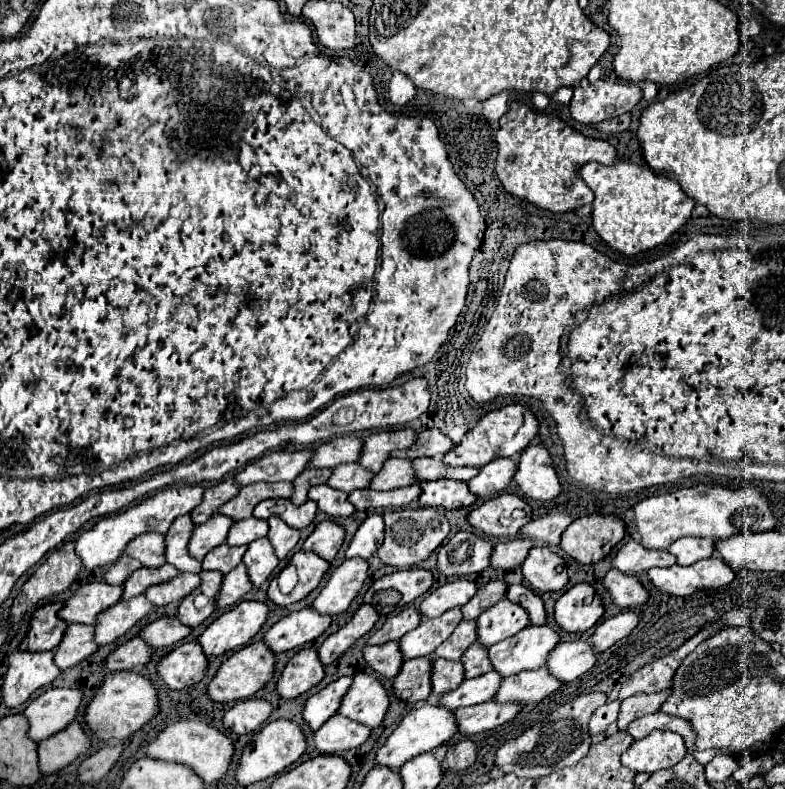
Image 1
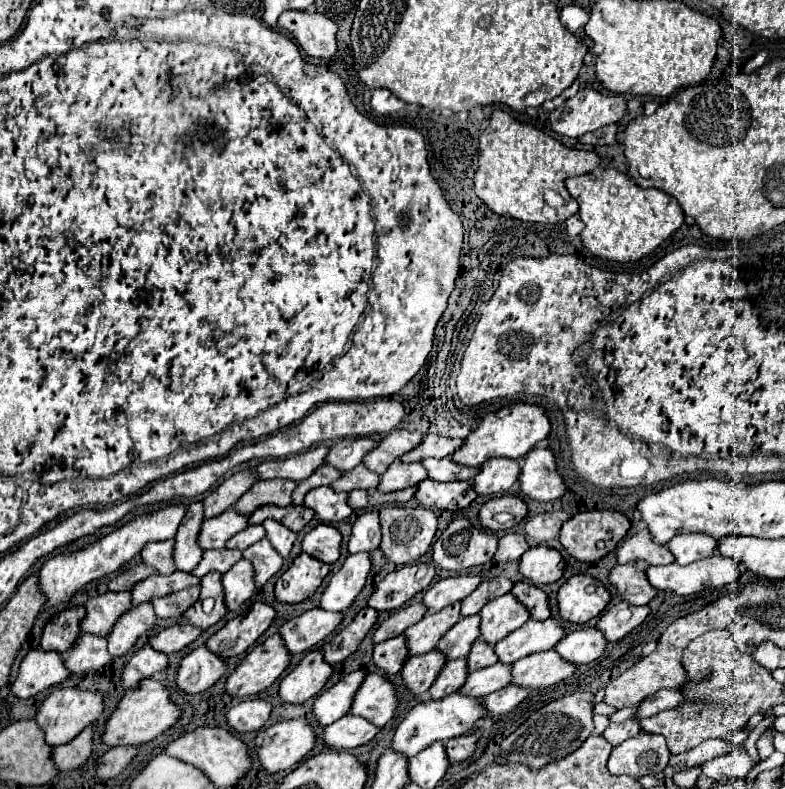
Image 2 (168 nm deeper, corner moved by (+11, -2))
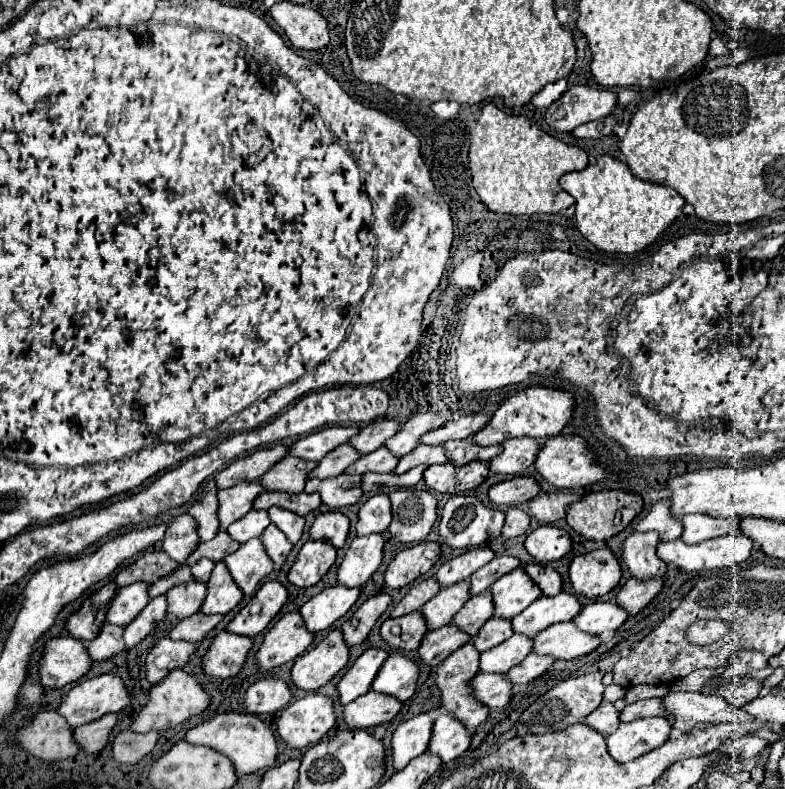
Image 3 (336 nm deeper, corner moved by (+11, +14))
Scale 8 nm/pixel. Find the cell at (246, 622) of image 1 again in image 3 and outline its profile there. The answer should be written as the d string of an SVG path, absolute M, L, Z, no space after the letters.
M270 580L256 592L250 604L246 604L234 616L234 620L228 624L226 630L244 636L256 636L272 622L272 618L282 610L286 600L288 600L288 590L280 582Z

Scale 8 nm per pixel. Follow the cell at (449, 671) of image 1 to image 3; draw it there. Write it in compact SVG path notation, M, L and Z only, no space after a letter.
M466 644L464 648L458 648L456 652L452 652L452 656L448 656L442 664L438 664L438 678L436 678L436 686L442 690L442 706L452 716L462 720L464 726L470 730L476 730L488 718L488 712L490 712L486 704L474 698L474 692L470 686L470 680L480 670L478 664L480 664L480 652L474 648L474 644Z

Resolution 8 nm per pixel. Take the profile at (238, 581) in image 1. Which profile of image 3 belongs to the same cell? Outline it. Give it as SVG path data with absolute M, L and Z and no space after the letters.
M254 538L246 544L242 544L234 554L224 558L224 564L228 566L234 582L240 586L240 590L246 596L252 596L256 586L272 572L274 562L264 550L262 540Z

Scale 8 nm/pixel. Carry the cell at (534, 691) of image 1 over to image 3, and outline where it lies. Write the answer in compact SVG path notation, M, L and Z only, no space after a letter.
M574 622L552 624L534 636L534 652L548 654L558 660L572 660L598 648L600 636L580 630Z

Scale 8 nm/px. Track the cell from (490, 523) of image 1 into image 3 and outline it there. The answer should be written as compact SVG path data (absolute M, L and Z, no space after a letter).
M516 476L512 480L494 484L490 488L488 496L494 504L516 506L516 504L522 504L522 502L536 498L538 492L540 492L540 484L532 476Z

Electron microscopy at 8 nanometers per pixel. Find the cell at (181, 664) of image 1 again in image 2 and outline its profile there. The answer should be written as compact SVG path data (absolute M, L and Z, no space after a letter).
M200 646L180 660L174 682L186 694L198 694L208 690L224 672L224 662L214 656L206 646Z

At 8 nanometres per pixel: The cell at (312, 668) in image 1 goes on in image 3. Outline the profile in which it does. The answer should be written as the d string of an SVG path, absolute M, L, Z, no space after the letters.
M332 630L324 642L294 662L292 680L302 690L318 690L348 664L348 658L350 648L342 638L342 630Z

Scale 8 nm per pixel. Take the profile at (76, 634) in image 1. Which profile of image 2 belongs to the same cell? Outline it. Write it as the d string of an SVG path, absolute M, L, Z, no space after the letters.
M80 632L72 648L62 654L62 660L68 672L78 674L106 666L112 660L112 656L106 650L106 638Z

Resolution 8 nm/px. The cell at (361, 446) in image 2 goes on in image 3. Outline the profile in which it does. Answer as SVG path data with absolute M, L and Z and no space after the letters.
M378 420L378 422L372 422L366 428L362 428L360 434L356 434L350 440L350 444L356 450L360 450L362 454L368 454L368 452L382 448L384 442L388 438L392 438L398 430L400 430L400 424L396 420Z

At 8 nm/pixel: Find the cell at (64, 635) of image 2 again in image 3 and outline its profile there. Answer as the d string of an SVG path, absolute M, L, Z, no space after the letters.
M116 582L106 584L96 594L92 594L76 614L68 618L66 628L74 638L90 642L100 634L100 628L106 620L106 612L110 608L110 600L116 596L116 588Z

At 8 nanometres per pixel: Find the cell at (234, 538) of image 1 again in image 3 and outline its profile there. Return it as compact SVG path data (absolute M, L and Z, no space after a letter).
M250 510L244 518L236 520L232 526L228 526L228 534L232 536L232 540L244 544L252 538L258 538L264 528L270 524L270 518L268 518L268 512L264 510Z

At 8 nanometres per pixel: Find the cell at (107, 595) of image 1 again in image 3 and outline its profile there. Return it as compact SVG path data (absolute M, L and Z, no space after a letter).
M140 582L140 584L130 584L128 588L120 588L112 600L112 608L108 610L108 622L128 626L150 602L148 596L150 584Z

